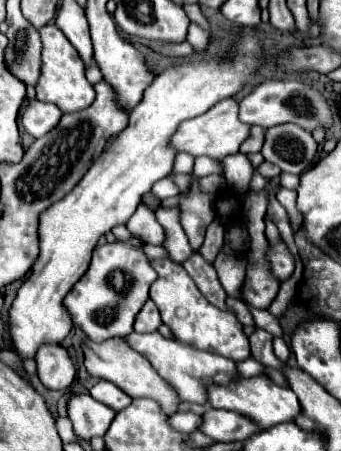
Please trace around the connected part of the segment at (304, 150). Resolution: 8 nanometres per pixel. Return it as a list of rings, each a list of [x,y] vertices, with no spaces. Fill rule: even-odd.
[[[276,125],[266,131],[262,155],[266,161],[278,165],[284,173],[300,175],[312,167],[318,151],[310,133],[304,133],[298,125]]]

